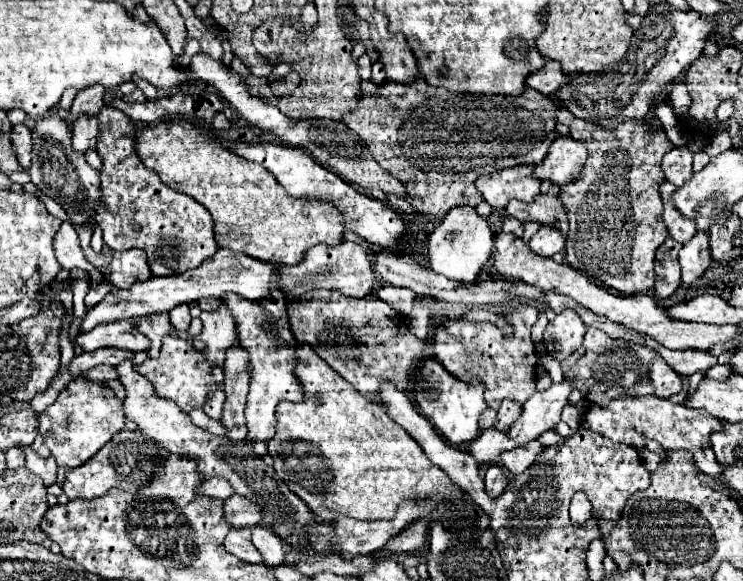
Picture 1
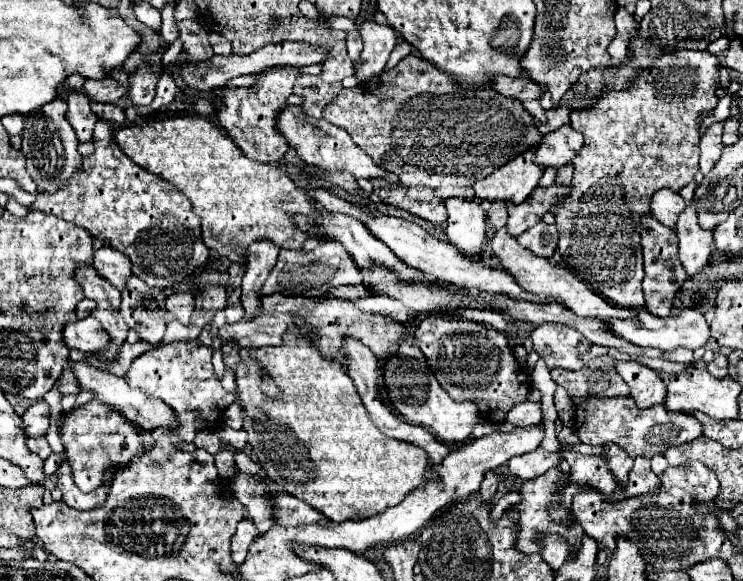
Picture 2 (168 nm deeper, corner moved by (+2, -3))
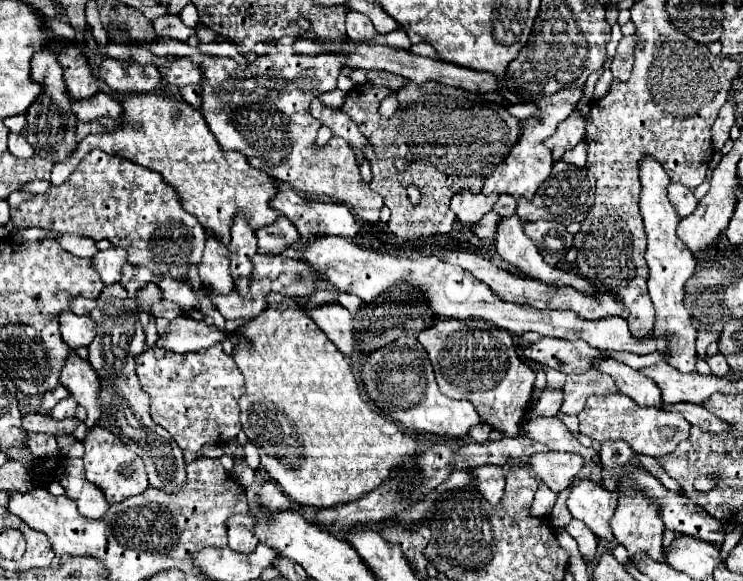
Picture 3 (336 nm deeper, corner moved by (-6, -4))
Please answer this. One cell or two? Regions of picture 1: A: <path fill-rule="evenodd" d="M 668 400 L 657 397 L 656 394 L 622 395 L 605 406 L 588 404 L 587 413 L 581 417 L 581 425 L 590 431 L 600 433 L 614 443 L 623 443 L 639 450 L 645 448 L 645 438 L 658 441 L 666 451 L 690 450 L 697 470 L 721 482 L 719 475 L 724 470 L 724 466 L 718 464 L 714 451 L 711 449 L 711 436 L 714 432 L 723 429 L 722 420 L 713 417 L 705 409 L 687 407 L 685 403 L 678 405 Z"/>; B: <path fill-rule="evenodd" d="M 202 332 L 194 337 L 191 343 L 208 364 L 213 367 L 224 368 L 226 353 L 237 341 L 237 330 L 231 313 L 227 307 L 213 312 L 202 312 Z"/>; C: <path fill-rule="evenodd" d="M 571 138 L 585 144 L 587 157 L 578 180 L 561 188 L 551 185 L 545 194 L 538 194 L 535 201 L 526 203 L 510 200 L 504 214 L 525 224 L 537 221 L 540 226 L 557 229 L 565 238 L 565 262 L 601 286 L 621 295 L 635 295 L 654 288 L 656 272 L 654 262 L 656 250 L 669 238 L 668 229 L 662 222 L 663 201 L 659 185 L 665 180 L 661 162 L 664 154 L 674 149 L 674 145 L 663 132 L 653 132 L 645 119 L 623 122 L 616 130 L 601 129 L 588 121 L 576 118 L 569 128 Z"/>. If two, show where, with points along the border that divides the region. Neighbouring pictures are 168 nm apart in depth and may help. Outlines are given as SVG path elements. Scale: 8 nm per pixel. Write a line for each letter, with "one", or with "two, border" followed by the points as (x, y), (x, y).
A: one
B: one
C: two, border (560, 188), (558, 198), (565, 207), (568, 220), (568, 230), (565, 238)

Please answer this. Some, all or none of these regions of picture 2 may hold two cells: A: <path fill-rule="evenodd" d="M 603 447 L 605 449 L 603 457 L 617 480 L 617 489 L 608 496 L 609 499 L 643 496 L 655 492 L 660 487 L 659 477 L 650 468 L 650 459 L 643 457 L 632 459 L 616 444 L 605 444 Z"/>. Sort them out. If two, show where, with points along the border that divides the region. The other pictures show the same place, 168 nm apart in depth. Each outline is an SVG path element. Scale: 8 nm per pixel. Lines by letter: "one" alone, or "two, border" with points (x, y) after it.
A: two, border (634, 459), (627, 479), (624, 482), (625, 496)

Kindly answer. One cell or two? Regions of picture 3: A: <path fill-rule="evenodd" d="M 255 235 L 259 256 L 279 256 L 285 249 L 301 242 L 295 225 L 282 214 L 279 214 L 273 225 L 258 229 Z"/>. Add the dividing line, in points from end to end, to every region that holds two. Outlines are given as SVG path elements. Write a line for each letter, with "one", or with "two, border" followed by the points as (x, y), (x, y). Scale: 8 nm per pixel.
A: one

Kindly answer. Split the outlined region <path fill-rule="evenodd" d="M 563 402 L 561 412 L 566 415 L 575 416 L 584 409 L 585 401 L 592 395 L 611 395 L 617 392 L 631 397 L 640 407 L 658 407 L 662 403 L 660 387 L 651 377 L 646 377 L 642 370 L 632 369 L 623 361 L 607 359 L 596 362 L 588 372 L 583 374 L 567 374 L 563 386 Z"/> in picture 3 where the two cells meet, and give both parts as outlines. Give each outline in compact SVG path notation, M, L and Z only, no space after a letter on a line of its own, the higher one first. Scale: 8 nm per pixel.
M610 358L596 362L593 367L611 375L619 392L631 397L640 407L658 407L662 403L660 387L642 370L632 369L623 361Z
M595 367L583 374L567 374L563 386L561 412L575 416L584 409L585 401L592 395L611 395L619 392L618 385L611 375Z

